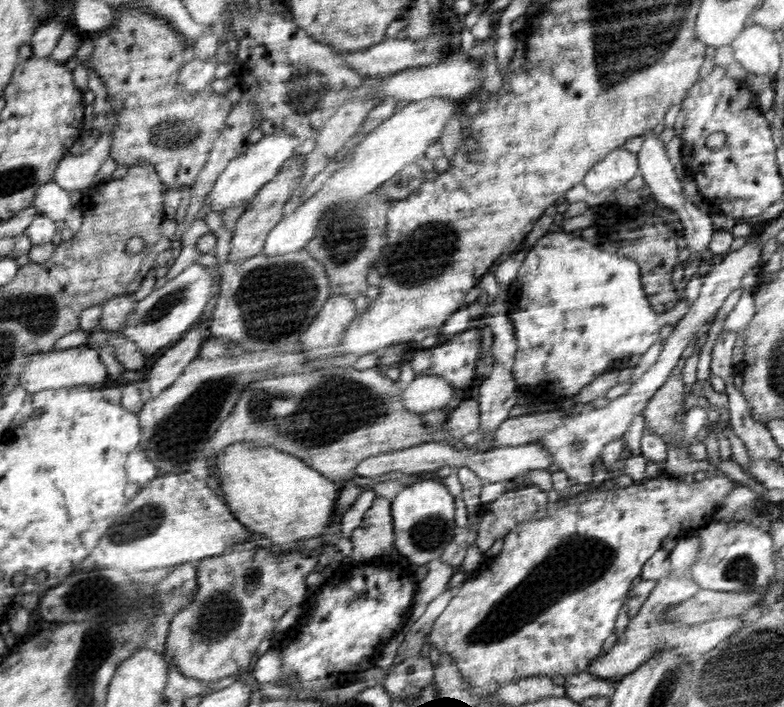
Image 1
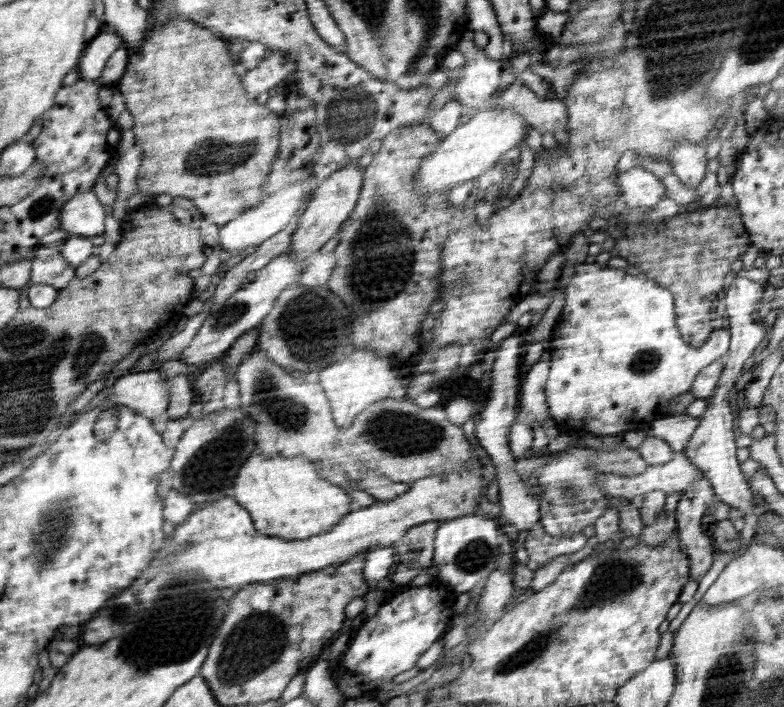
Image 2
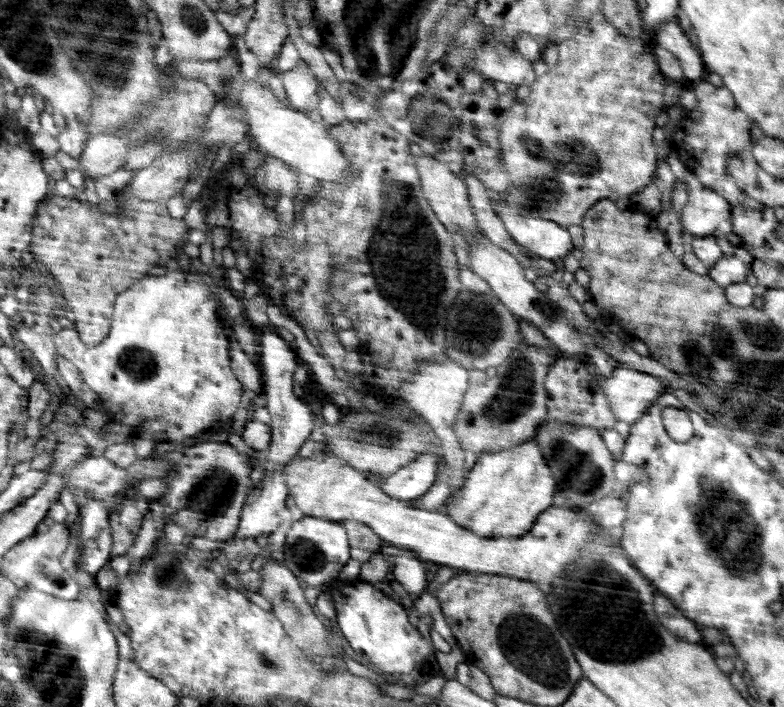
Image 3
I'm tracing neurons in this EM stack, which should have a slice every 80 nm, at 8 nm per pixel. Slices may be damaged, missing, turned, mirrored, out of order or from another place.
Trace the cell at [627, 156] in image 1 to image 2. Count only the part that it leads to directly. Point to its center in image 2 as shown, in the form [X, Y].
[642, 190]

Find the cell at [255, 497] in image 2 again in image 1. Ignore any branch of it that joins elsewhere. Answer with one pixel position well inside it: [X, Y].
[271, 493]

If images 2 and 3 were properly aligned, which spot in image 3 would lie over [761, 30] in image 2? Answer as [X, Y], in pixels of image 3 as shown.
[22, 30]

